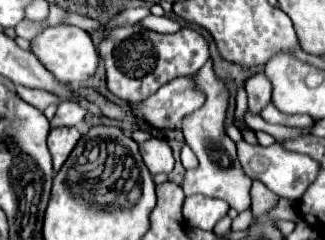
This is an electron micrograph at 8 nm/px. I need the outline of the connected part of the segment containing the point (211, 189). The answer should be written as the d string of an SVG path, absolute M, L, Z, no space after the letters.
M204 64L204 68L200 68L200 72L196 74L196 84L206 94L206 102L200 110L188 114L182 120L182 132L184 132L186 144L192 148L192 152L198 158L198 166L184 174L182 190L186 196L202 194L202 196L210 196L210 198L222 198L230 204L230 208L242 212L242 210L250 208L252 180L248 176L244 176L240 160L236 156L236 146L224 132L224 116L226 116L226 106L228 106L226 84L222 80L218 80L218 76L212 70L212 64Z

